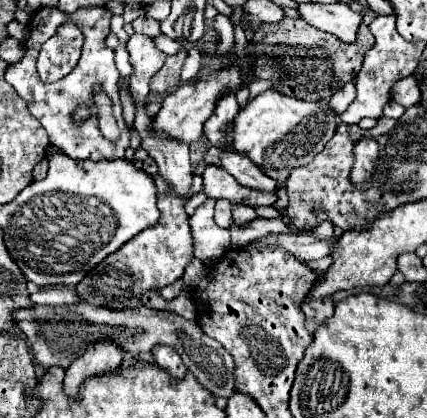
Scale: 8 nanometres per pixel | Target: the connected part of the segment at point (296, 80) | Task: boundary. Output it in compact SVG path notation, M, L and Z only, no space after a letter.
M284 18L280 24L260 24L260 28L254 34L254 42L250 42L250 52L254 56L254 78L268 78L274 82L274 88L278 92L290 94L294 98L302 98L302 100L324 100L330 98L338 88L342 88L346 82L352 82L358 74L358 70L362 68L362 60L366 56L366 52L370 50L370 46L374 44L374 36L370 34L368 26L360 26L358 32L358 40L350 46L346 46L344 42L338 42L338 38L334 38L332 34L320 32L318 28L310 26L306 20L302 18Z

